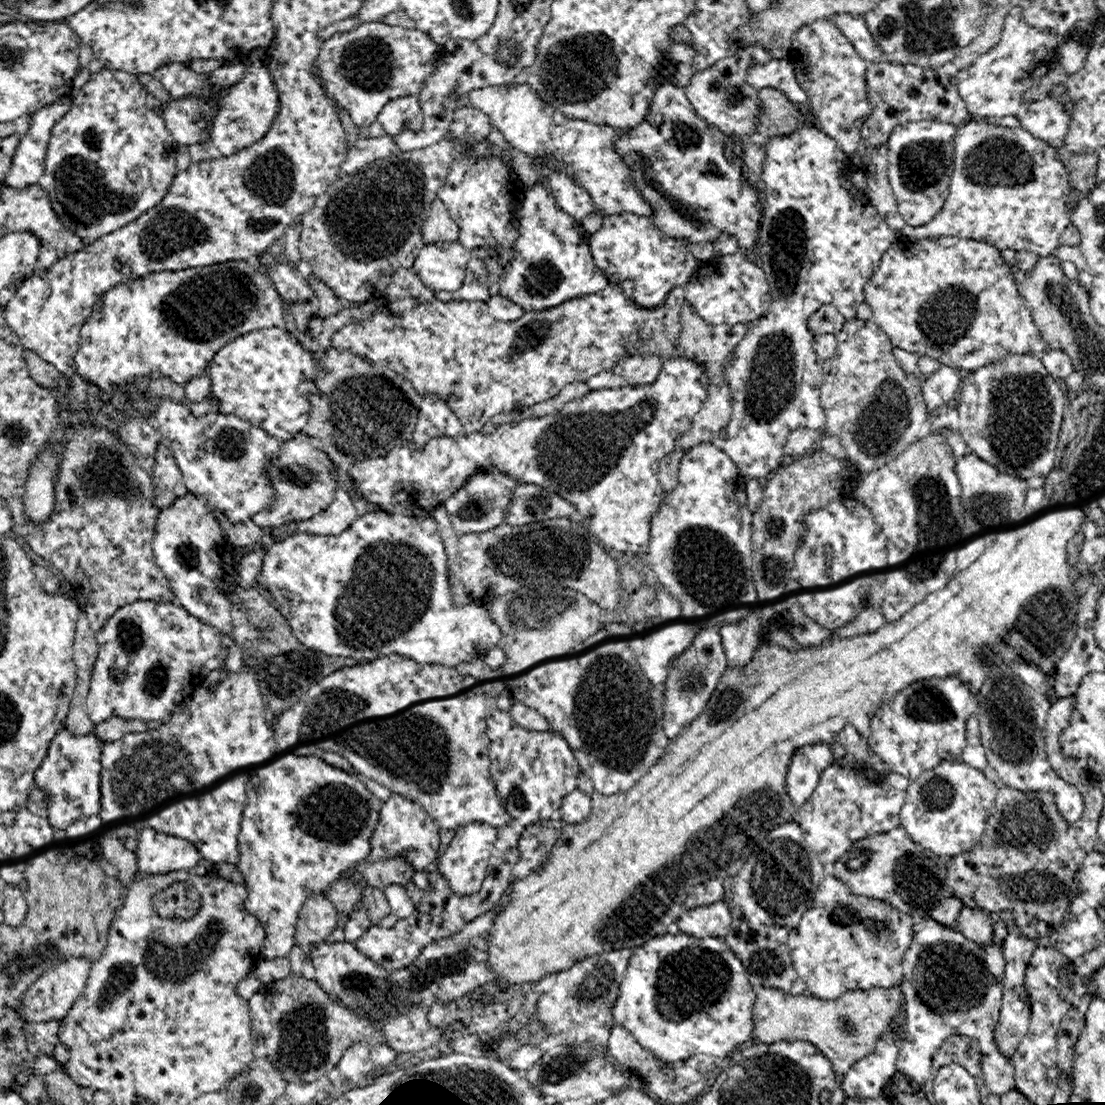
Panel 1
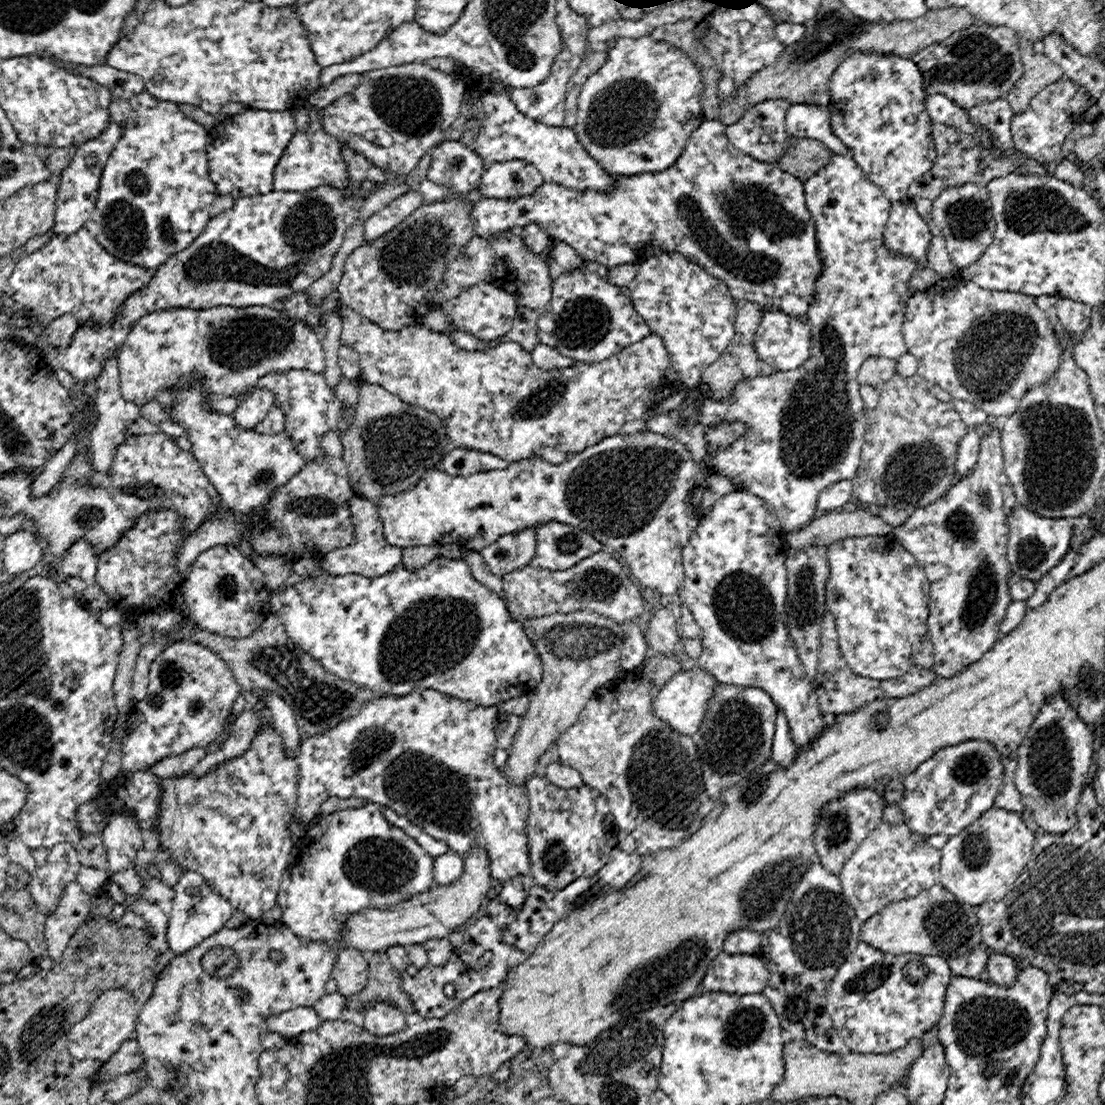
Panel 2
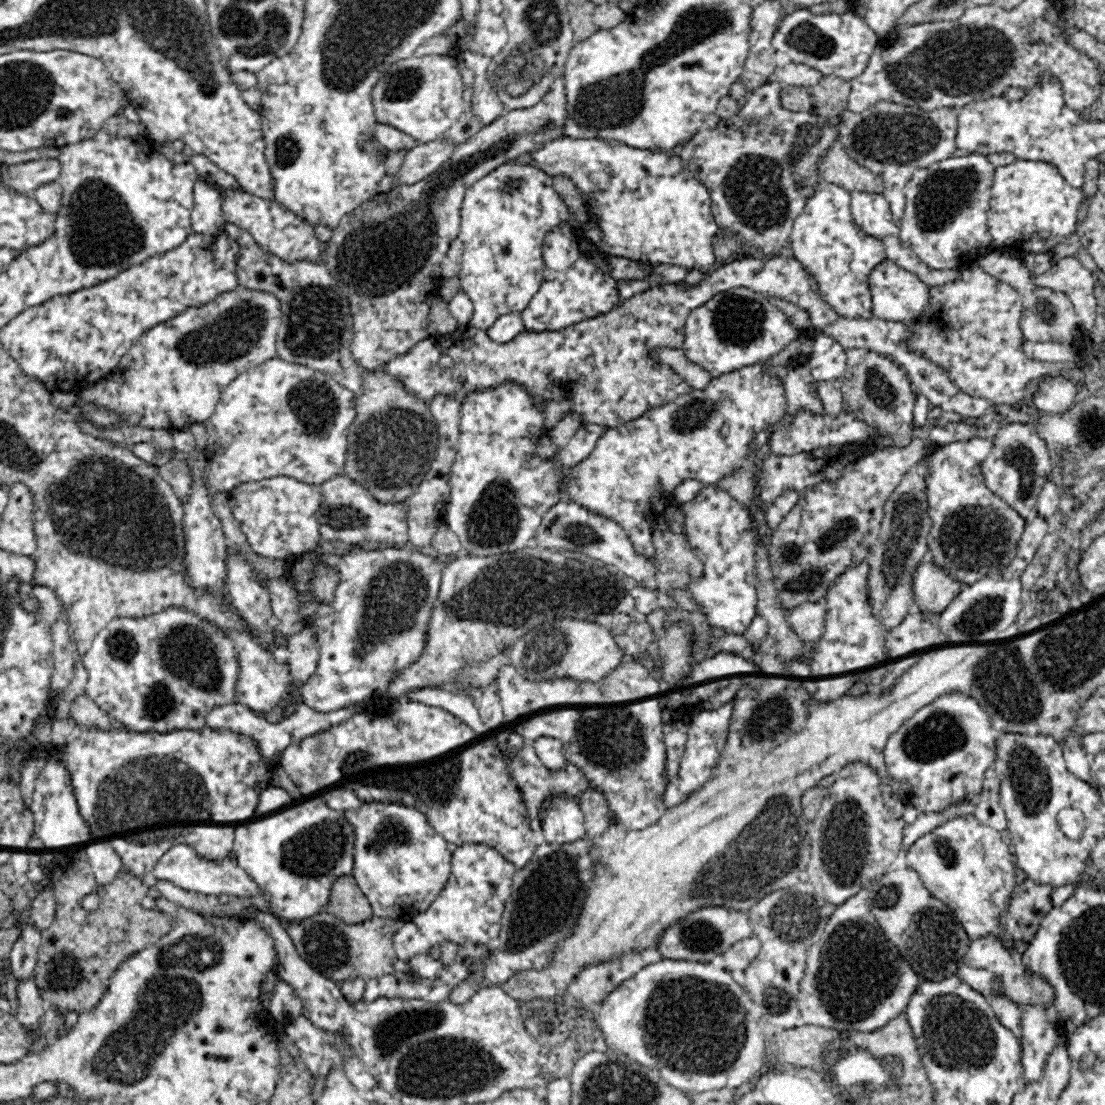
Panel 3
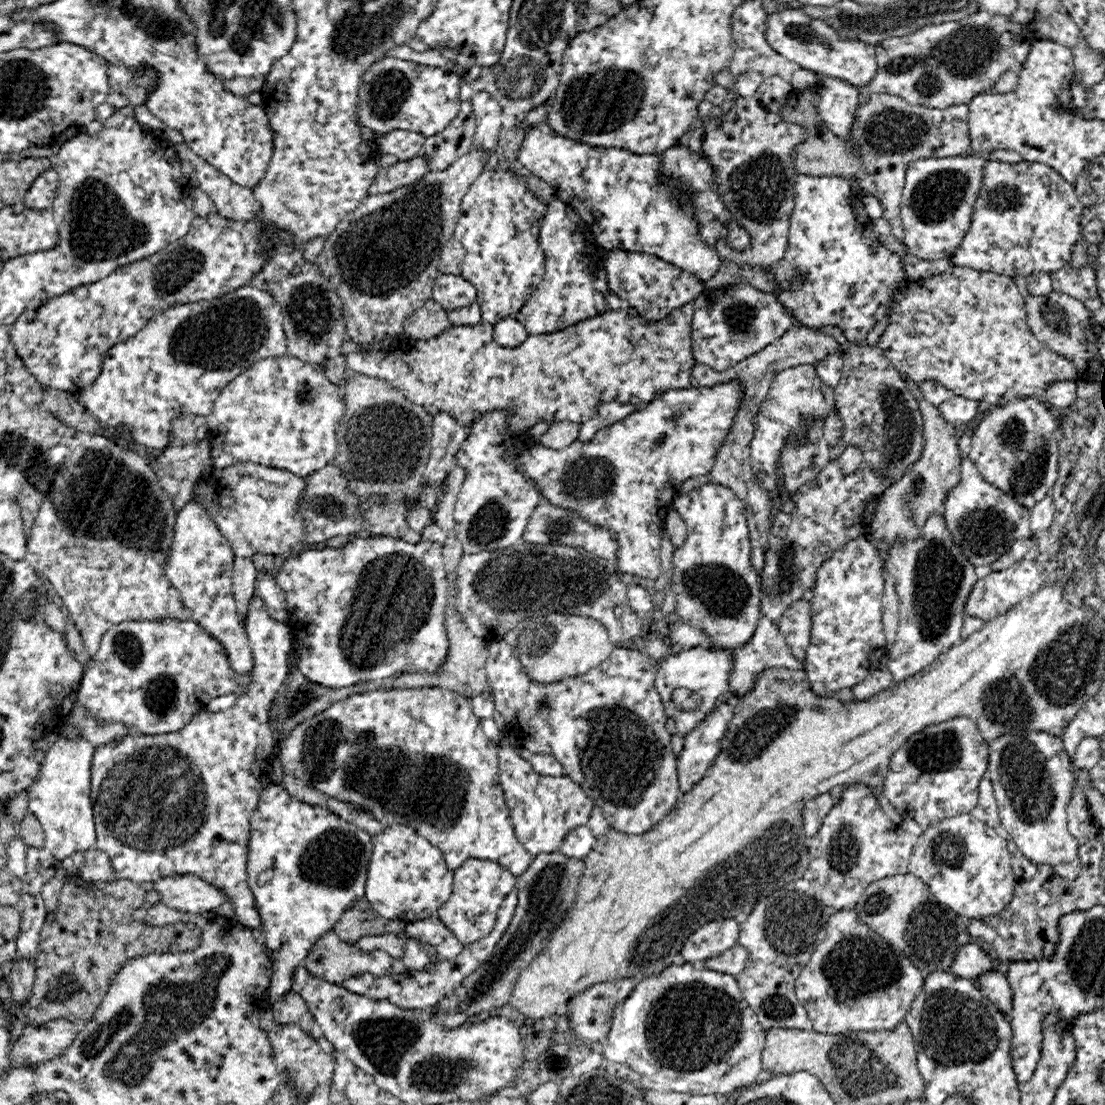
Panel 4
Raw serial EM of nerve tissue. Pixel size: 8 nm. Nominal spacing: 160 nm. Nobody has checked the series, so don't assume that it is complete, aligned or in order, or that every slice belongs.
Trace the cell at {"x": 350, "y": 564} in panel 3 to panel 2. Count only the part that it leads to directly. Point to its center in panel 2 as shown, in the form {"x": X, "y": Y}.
{"x": 438, "y": 629}

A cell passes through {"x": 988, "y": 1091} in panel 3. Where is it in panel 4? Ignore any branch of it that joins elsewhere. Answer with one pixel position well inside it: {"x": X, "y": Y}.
{"x": 963, "y": 1046}

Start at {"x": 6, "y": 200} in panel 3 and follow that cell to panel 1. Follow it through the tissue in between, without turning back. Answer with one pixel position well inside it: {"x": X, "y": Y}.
{"x": 8, "y": 210}

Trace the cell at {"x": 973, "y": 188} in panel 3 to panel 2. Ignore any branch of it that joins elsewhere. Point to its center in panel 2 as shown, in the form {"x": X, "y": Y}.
{"x": 965, "y": 215}

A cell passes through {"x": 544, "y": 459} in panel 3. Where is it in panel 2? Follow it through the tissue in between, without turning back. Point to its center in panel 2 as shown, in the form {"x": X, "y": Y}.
{"x": 510, "y": 552}

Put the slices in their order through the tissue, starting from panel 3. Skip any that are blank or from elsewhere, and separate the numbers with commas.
3, 4, 1, 2

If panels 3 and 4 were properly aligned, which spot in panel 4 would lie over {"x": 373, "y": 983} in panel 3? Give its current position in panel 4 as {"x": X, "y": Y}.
{"x": 374, "y": 988}

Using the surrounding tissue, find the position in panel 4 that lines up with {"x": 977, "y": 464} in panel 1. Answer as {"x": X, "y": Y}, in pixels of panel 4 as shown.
{"x": 983, "y": 492}

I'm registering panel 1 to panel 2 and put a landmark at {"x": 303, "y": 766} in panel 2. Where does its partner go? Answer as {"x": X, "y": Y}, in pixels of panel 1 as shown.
{"x": 268, "y": 736}

